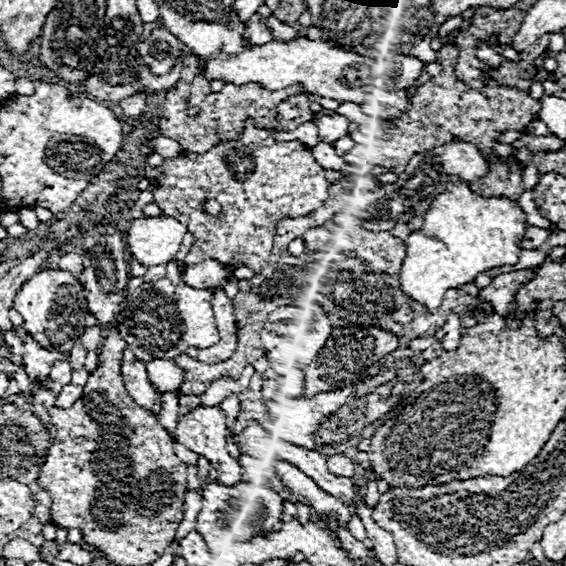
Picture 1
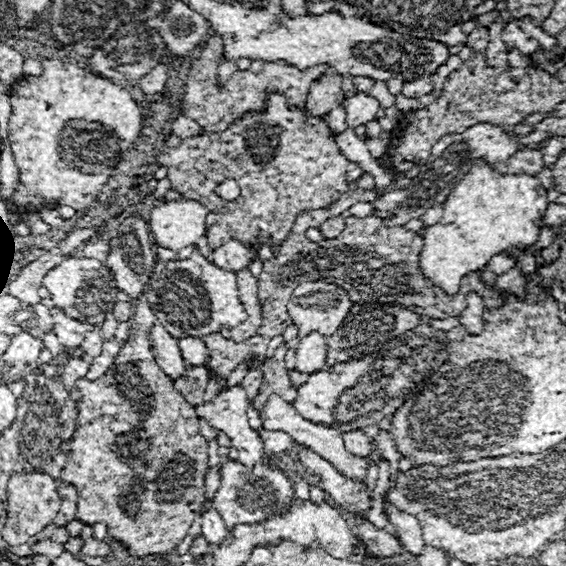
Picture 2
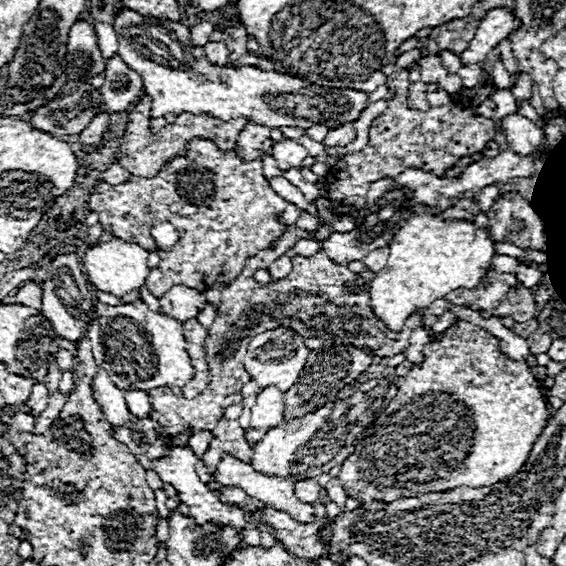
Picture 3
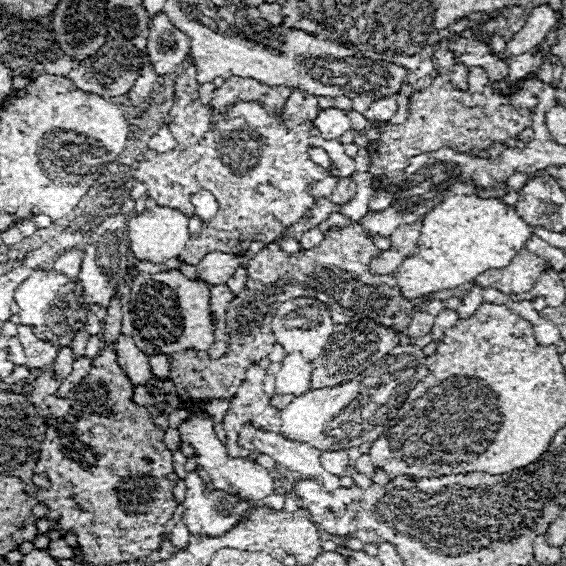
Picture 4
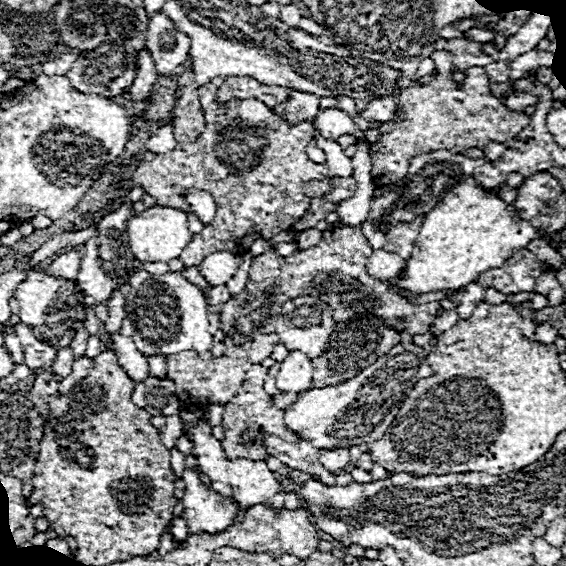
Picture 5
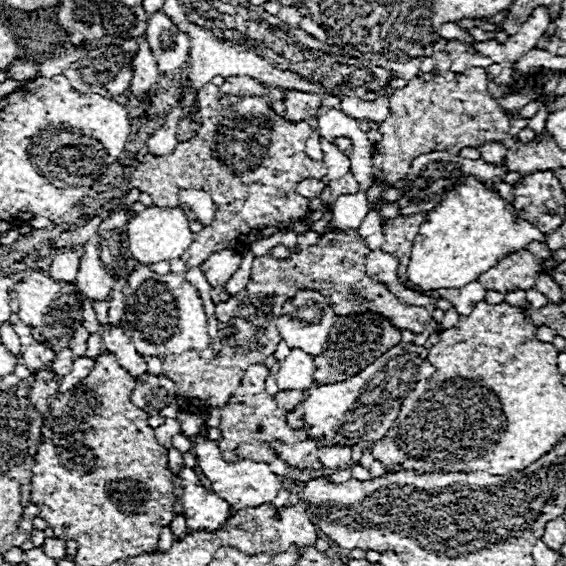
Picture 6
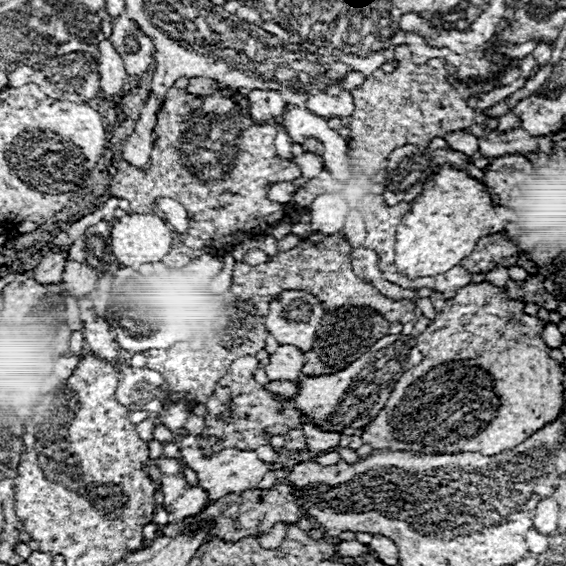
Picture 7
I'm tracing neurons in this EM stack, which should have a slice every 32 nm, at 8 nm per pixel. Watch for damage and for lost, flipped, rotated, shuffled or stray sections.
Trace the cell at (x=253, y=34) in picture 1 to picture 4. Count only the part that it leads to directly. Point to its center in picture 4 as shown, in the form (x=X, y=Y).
(x=272, y=12)

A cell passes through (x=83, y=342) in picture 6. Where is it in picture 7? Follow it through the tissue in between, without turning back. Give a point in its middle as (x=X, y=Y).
(x=61, y=343)

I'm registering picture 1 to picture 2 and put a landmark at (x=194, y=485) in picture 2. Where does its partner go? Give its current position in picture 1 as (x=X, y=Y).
(x=173, y=505)

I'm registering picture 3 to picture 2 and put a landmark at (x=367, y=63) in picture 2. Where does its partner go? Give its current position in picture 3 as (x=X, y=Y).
(x=289, y=113)

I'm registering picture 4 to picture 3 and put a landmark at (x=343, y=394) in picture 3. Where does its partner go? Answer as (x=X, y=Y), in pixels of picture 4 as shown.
(x=369, y=373)

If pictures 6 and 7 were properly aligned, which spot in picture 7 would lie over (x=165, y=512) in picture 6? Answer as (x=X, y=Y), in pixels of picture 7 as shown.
(x=148, y=510)

